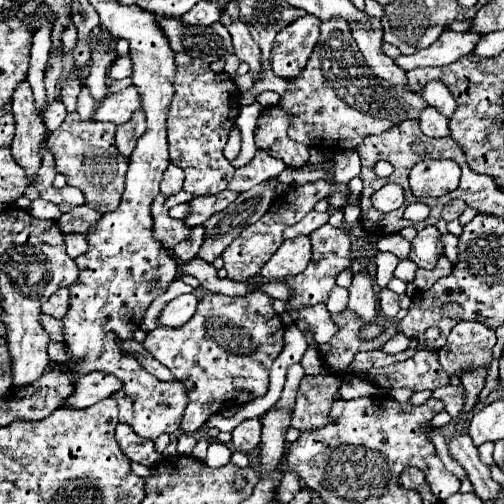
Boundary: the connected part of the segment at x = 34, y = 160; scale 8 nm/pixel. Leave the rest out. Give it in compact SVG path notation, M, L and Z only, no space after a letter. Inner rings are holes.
M21 83L15 89L11 113L15 115L15 139L11 143L13 159L27 171L29 181L33 181L41 163L39 145L43 143L47 129L43 127L41 117L35 113L35 99L29 83Z

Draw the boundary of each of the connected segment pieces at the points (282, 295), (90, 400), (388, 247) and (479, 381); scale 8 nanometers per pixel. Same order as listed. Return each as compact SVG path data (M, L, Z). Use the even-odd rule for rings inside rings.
M281 281L267 283L267 285L263 285L263 287L261 287L261 291L269 293L273 299L283 299L283 301L287 301L287 295L289 295L289 291L287 291L287 285L283 285Z
M99 373L81 375L73 385L73 393L67 399L63 399L63 407L87 409L99 403L101 399L107 399L115 391L119 391L119 379Z
M393 233L393 235L379 237L377 249L379 249L379 251L391 251L391 253L397 255L399 259L405 259L405 257L409 255L409 241L407 241L405 237L401 237L399 233Z
M465 369L461 374L460 379L466 393L462 415L467 415L475 409L479 394L485 386L485 369L481 373L483 373L483 378L473 369Z

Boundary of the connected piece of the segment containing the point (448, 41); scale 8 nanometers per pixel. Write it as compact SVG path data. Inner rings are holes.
M445 29L433 45L429 45L427 49L421 49L415 55L399 55L395 59L395 63L399 67L403 67L405 71L411 71L415 67L429 67L429 65L449 65L449 63L473 53L479 39L481 39L481 35L471 29L463 31L463 33Z

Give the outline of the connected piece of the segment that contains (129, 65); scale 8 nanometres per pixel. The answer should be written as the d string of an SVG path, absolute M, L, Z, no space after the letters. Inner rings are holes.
M125 55L115 59L109 75L111 79L123 79L123 77L131 77L131 73L133 73L133 61L131 61L131 55Z

